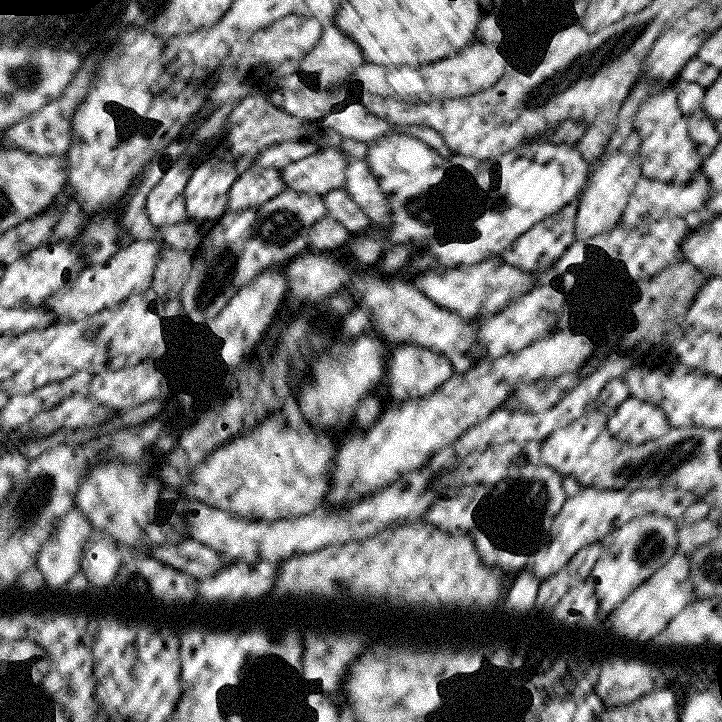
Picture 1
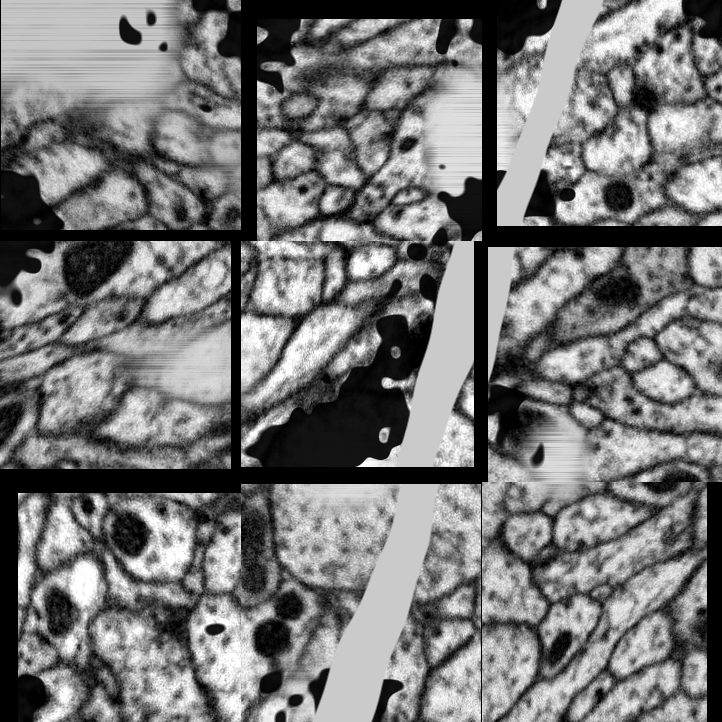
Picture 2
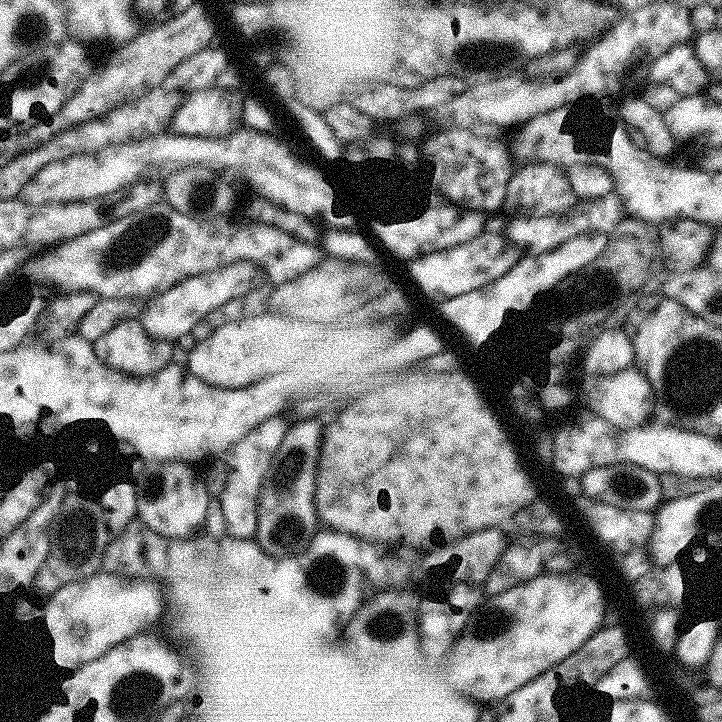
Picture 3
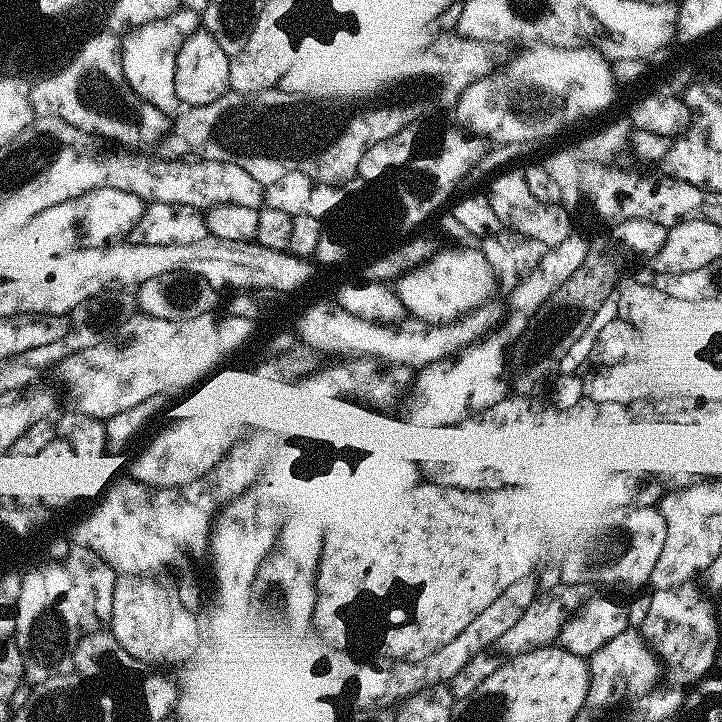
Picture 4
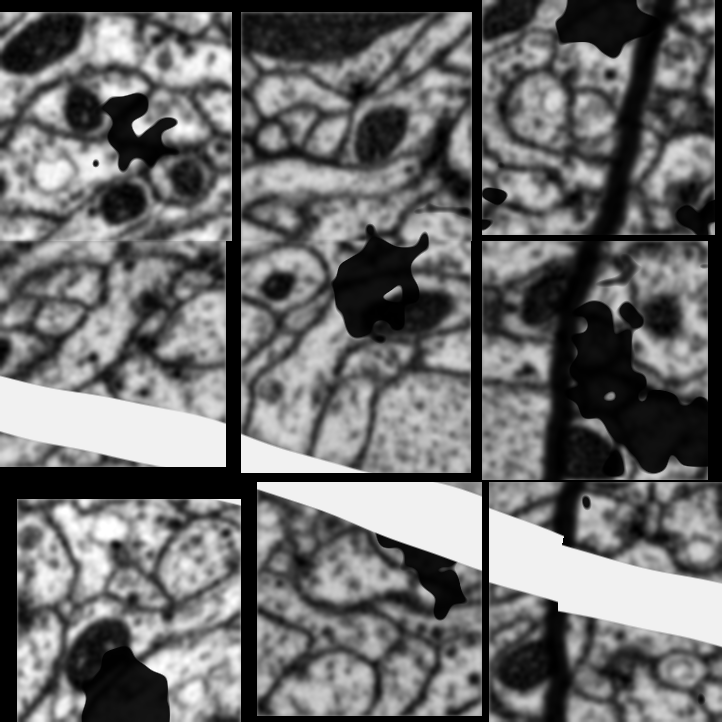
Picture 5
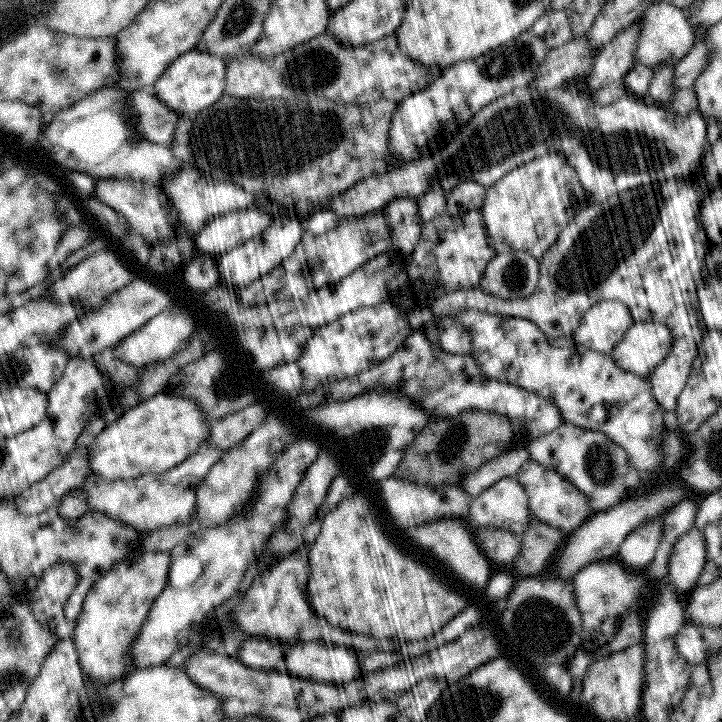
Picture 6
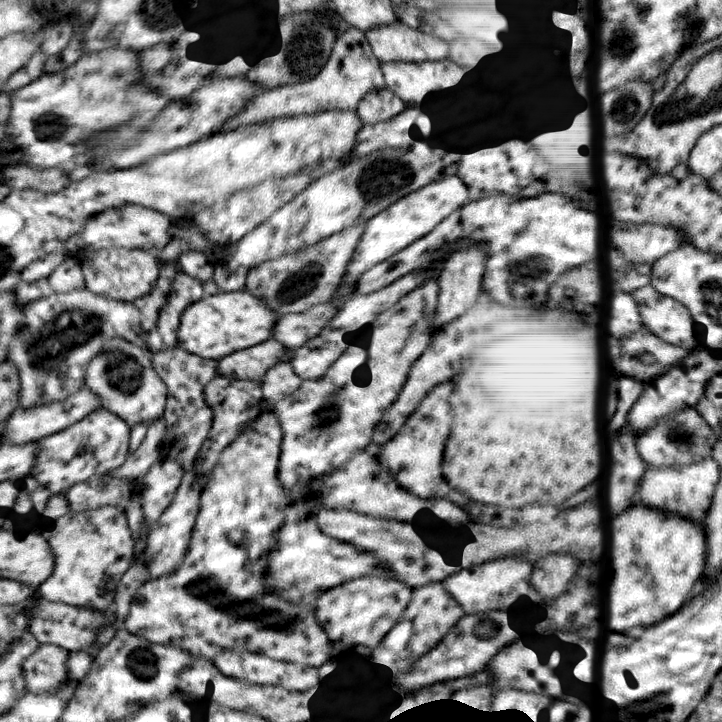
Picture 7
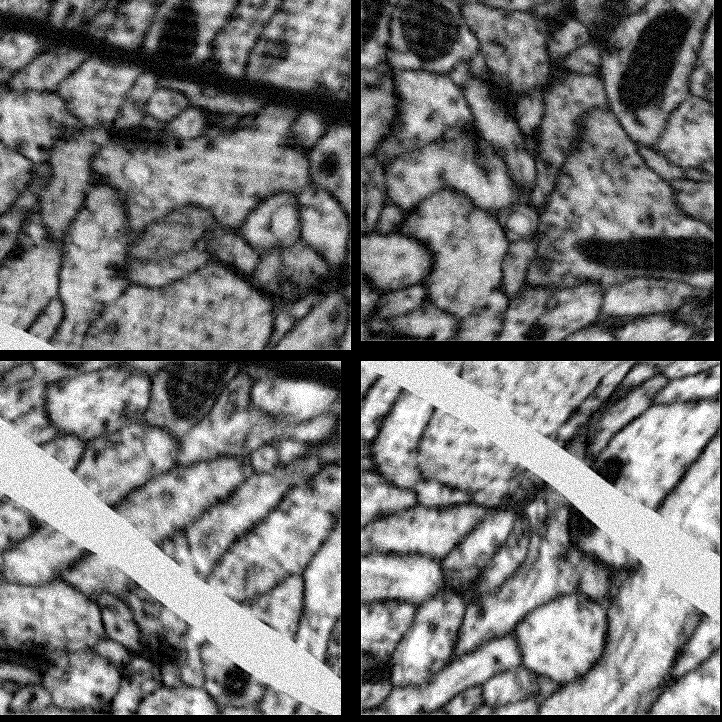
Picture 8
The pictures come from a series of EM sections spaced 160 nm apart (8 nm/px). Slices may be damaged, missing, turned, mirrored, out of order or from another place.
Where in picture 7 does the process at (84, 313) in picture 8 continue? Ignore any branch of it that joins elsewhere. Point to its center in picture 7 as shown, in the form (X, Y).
(413, 458)

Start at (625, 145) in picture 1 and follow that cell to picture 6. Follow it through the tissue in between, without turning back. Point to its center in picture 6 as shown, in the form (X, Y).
(512, 274)

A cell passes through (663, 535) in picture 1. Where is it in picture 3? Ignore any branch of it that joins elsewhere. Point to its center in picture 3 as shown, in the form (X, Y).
(627, 487)

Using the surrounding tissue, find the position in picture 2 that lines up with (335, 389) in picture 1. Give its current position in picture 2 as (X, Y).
(321, 282)

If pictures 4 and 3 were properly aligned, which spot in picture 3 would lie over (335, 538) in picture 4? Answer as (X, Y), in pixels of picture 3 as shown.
(358, 417)

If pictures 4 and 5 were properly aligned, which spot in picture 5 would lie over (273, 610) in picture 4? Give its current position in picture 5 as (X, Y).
(329, 520)

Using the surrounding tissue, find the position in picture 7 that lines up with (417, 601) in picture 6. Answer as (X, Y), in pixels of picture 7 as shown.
(551, 463)

